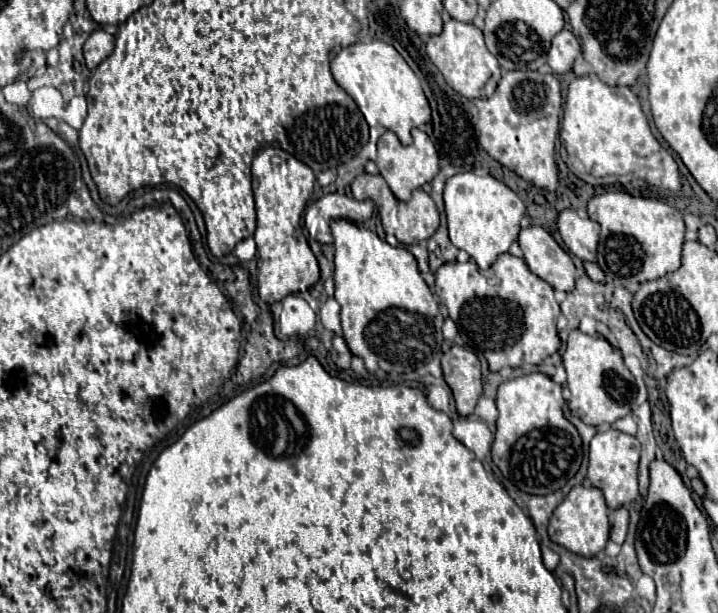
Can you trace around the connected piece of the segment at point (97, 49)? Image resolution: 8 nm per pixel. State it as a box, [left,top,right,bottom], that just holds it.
[83,28,113,70]

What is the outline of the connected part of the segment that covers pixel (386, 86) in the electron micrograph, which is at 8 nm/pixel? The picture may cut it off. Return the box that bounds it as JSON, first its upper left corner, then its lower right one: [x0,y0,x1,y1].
[331,35,431,146]

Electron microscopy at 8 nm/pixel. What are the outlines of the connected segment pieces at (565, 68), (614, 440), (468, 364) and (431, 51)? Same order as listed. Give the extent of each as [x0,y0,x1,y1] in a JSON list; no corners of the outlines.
[[549,30,579,74],[587,430,641,508],[441,346,483,416],[427,14,501,98]]

